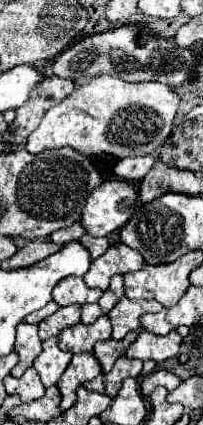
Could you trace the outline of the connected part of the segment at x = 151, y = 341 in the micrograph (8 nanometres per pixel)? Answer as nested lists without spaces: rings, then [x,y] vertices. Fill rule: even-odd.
[[[143,330],[137,340],[129,346],[127,350],[127,358],[137,358],[137,360],[155,360],[155,362],[163,362],[171,356],[175,356],[179,352],[181,346],[181,336],[177,330],[165,334],[165,336],[155,336],[153,332]]]

